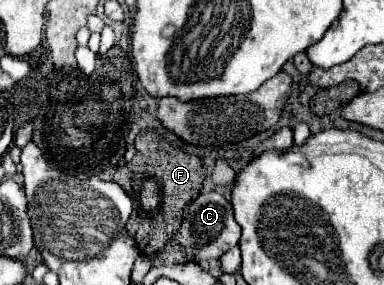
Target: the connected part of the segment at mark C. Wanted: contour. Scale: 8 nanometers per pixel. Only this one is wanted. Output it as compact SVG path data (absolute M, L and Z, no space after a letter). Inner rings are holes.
M217 191L201 193L187 207L187 213L181 221L181 229L175 233L175 237L171 237L171 241L167 241L167 249L163 249L163 253L159 253L159 257L151 257L151 265L163 267L163 265L187 265L187 263L217 261L223 253L227 253L231 247L235 247L239 243L239 237L241 237L241 227L233 217L231 203ZM201 237L209 237L209 241L203 245ZM187 257L191 257L191 261L187 261Z

